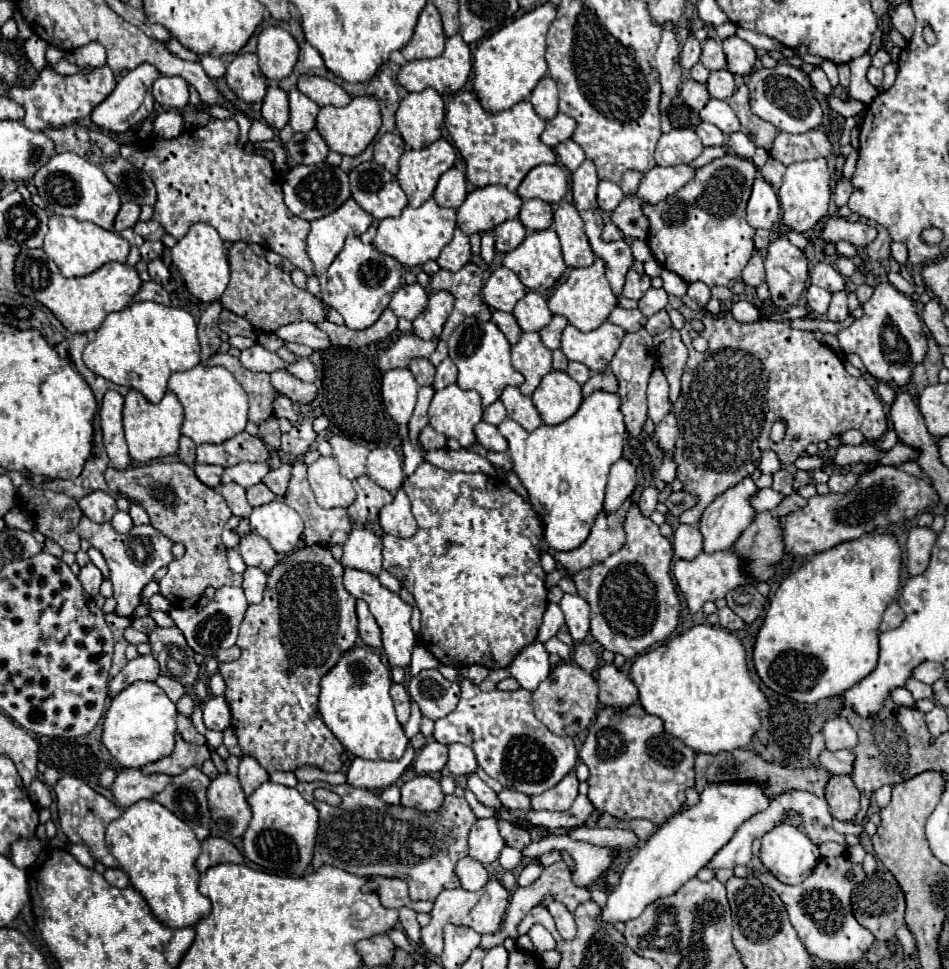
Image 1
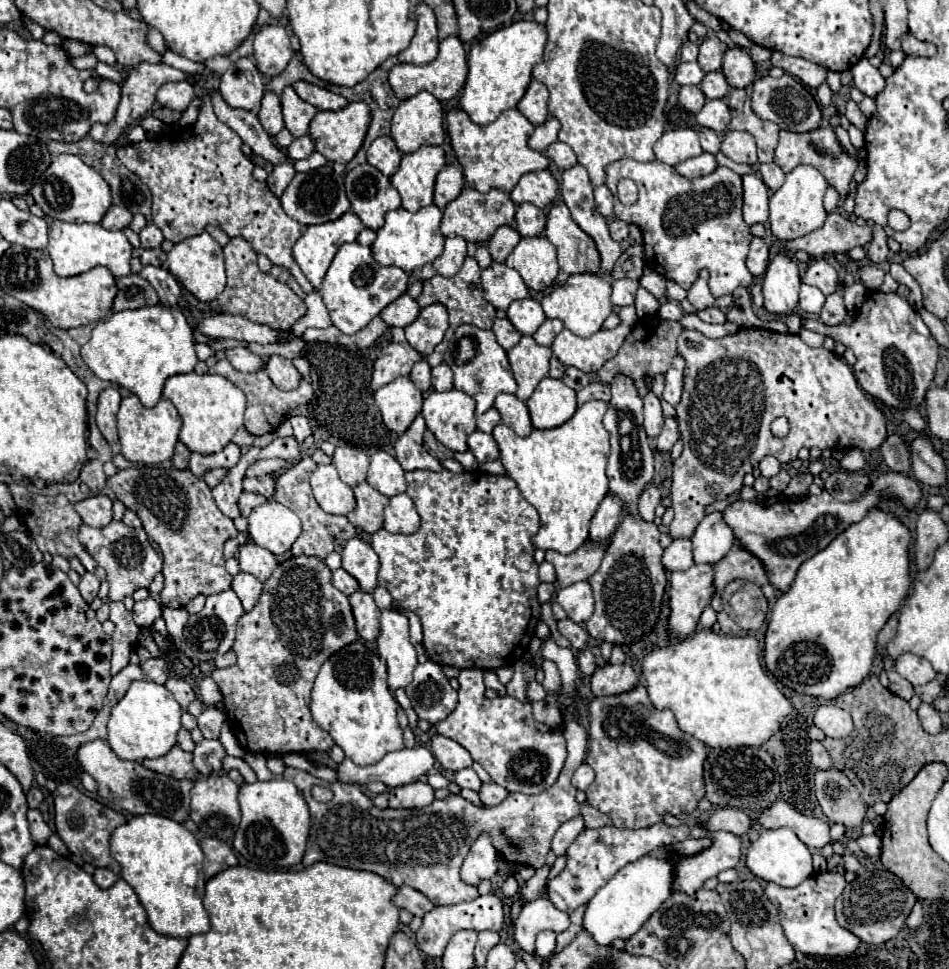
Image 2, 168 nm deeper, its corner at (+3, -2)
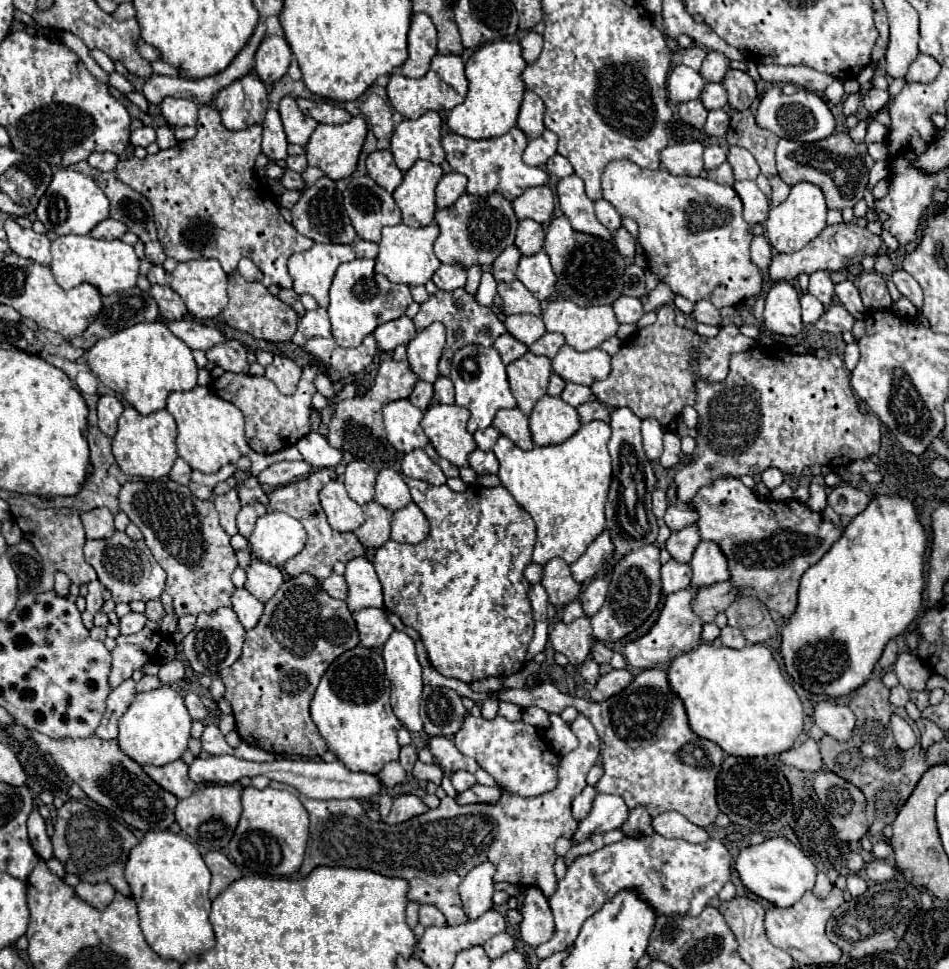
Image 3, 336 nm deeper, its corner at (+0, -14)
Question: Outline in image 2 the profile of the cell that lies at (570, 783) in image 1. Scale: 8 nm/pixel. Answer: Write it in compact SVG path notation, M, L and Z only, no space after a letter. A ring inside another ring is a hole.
M546 640L542 646L542 658L552 660L558 666L562 676L562 694L558 700L576 716L574 722L568 722L564 726L568 758L558 780L550 788L536 796L510 792L502 804L490 808L474 806L460 794L450 794L448 798L434 800L424 808L380 810L372 804L372 800L362 792L360 786L324 782L304 770L286 768L282 776L298 786L312 814L312 828L302 864L310 866L314 862L330 862L336 866L370 870L392 880L394 886L412 886L420 890L430 898L430 902L434 902L434 906L450 906L474 900L474 888L466 886L464 882L458 882L458 872L470 846L480 834L488 834L492 838L494 848L502 854L506 862L526 864L534 870L542 868L546 864L546 854L550 852L550 842L558 826L580 814L580 804L574 798L576 788L570 780L588 752L588 732L578 720L578 708L572 698L576 694L578 678L574 654L570 648L560 648L554 640ZM314 784L330 788L334 792L334 798L324 804L316 802L310 794L310 788Z

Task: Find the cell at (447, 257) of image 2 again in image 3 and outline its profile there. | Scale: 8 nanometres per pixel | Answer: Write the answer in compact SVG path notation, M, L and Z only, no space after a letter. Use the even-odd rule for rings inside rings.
M459 262L455 264L441 264L441 268L433 274L433 282L439 290L457 290L463 288L467 282L467 270Z

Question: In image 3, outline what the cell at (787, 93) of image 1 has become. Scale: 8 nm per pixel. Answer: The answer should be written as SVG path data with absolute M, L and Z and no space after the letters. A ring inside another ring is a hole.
M771 88L761 98L761 104L757 108L757 124L765 130L771 130L779 138L797 140L797 142L817 142L833 134L835 130L835 118L823 98L819 98L815 92L797 90L795 94L787 96L781 92L781 88Z

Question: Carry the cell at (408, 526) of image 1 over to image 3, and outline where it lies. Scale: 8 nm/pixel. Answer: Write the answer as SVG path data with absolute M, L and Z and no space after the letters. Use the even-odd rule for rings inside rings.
M411 502L393 514L391 540L419 544L427 538L427 534L429 534L429 522L425 514L417 508L417 504Z

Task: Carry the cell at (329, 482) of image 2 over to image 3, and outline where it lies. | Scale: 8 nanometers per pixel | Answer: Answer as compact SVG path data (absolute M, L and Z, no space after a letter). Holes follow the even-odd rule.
M333 480L323 486L319 492L321 508L327 514L327 522L337 532L353 532L365 522L361 506L347 496L347 490L341 480Z

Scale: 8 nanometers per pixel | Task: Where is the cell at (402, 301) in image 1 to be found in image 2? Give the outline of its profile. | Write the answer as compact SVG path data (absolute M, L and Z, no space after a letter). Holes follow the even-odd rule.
M402 294L402 298L394 300L390 306L386 306L386 310L382 310L380 318L390 326L400 326L406 328L410 326L420 314L420 308L416 304L416 300L412 300L408 294Z

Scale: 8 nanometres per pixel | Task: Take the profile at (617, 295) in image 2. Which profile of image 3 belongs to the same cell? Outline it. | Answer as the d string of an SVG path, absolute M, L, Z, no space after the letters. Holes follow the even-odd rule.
M619 296L613 302L613 312L619 320L619 324L637 324L643 316L643 304L639 298L633 296Z

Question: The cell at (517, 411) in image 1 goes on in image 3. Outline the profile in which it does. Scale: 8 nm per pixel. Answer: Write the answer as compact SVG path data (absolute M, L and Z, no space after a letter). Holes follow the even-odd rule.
M519 408L499 410L495 414L493 426L521 450L531 450L535 446L529 432L529 418Z

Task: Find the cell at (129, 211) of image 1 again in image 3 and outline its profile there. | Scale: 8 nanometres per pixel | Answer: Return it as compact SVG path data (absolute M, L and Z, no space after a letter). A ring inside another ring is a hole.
M107 218L107 220L99 222L99 224L93 228L91 236L93 236L93 238L103 238L103 240L115 240L115 238L121 238L125 232L127 232L127 230L125 230L125 224L123 224L123 222L117 222L117 220L113 220L113 218Z

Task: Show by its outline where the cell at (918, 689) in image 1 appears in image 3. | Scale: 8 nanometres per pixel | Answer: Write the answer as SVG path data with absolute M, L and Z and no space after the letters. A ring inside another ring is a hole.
M901 684L895 686L895 688L891 688L891 698L889 698L889 702L891 702L893 706L905 706L907 700L909 700L909 692L907 692Z

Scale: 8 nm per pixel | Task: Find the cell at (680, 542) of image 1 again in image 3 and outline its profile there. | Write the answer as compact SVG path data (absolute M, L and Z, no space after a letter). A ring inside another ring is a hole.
M669 560L661 566L661 580L663 580L663 594L671 594L691 586L693 570L689 564L681 564L677 560Z

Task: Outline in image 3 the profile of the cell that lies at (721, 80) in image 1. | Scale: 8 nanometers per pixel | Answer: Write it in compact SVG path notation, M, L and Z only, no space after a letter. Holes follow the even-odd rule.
M705 84L701 92L701 102L707 110L719 110L727 106L727 90L723 84Z

